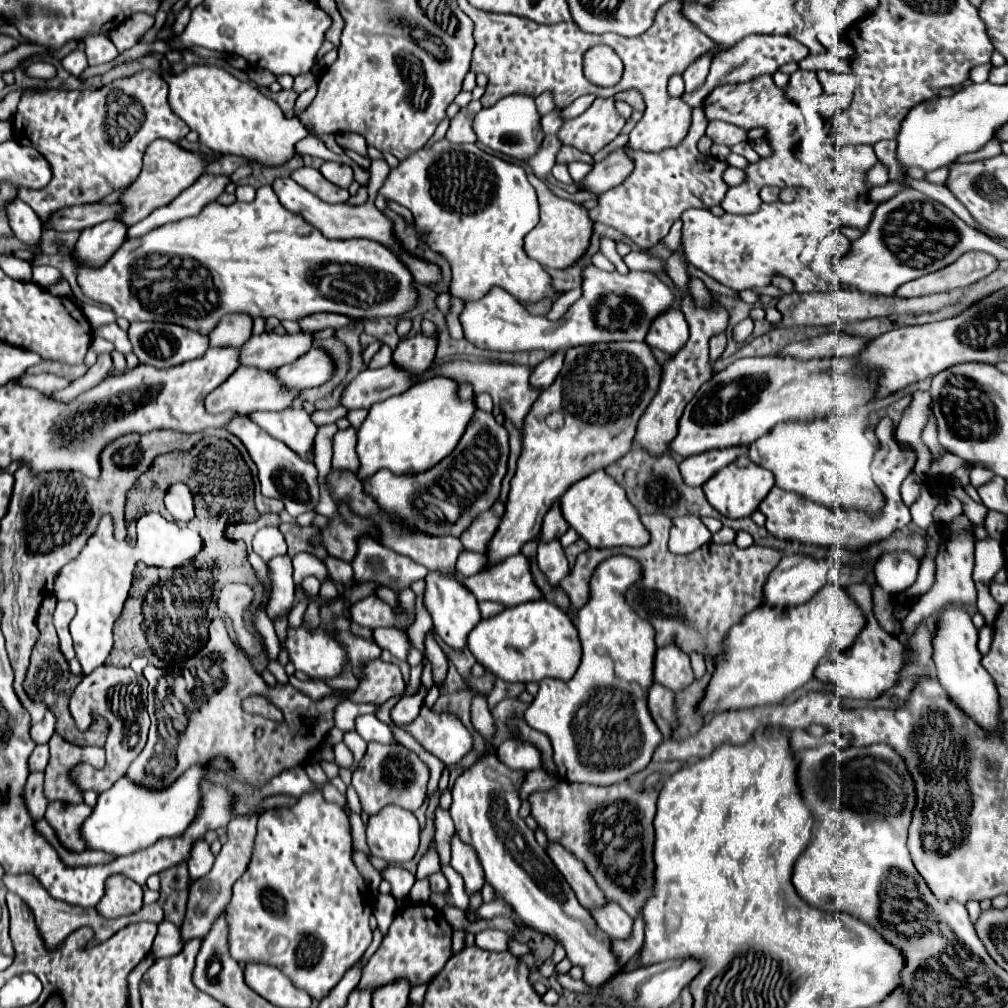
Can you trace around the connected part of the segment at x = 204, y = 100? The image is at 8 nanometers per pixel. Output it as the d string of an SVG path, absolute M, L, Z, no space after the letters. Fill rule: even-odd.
M194 64L184 72L170 76L170 104L172 110L188 124L190 130L198 132L198 140L218 154L236 154L264 166L280 166L294 156L294 144L308 136L298 122L298 114L312 102L318 91L318 81L297 98L296 116L284 118L280 106L266 98L248 82L240 82L224 68Z

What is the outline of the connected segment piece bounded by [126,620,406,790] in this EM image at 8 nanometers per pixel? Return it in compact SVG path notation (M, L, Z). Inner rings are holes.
M224 620L210 622L208 644L204 644L198 656L188 662L188 672L198 674L190 674L192 680L188 680L184 670L184 666L182 672L180 668L174 672L174 668L156 668L152 664L142 670L144 678L148 680L148 708L152 708L152 726L144 752L132 762L126 776L148 788L166 788L172 784L172 780L184 774L188 766L206 766L216 756L224 756L234 764L238 780L260 786L282 770L304 764L320 746L320 740L324 742L326 734L334 728L332 700L348 698L352 702L382 704L384 700L400 694L406 686L400 668L396 664L382 662L380 658L366 662L360 684L340 696L332 694L324 696L322 700L312 700L290 684L268 686L252 668L248 654L232 642ZM178 678L184 684L176 684ZM252 694L262 694L282 708L284 722L272 722L268 718L244 712L240 702Z

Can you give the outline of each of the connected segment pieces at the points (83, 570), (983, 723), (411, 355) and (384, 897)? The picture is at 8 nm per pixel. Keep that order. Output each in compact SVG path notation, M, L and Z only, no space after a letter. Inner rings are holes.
M102 516L96 532L88 538L80 554L66 564L56 576L54 594L58 600L72 600L78 606L78 612L70 624L76 658L82 664L82 672L90 674L102 666L112 650L112 626L120 618L128 592L134 580L136 554L126 542L116 542L114 522L110 516Z
M952 608L940 616L936 636L932 638L934 662L938 668L938 682L944 688L944 692L948 694L948 698L954 702L956 708L960 708L982 730L996 732L998 716L1000 716L998 692L996 692L992 676L980 664L982 654L978 652L976 642L978 642L978 630L974 628L970 616L964 610Z
M422 332L412 338L402 338L398 348L394 350L394 364L408 368L408 372L420 374L434 362L436 344L438 340L434 336L424 336Z
M378 894L374 904L374 916L378 920L378 930L382 932L382 936L386 936L394 914L396 914L396 900L390 894Z

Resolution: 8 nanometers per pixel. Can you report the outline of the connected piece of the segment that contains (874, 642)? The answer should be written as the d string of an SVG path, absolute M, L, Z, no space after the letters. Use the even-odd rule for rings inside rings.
M852 584L848 588L850 596L858 602L866 616L866 628L860 632L856 642L844 650L844 652L832 652L826 660L832 662L836 668L836 694L854 698L854 700L874 700L882 696L888 688L898 684L898 676L906 664L906 648L900 644L900 640L892 634L888 634L876 620L872 612L872 588L868 584Z

